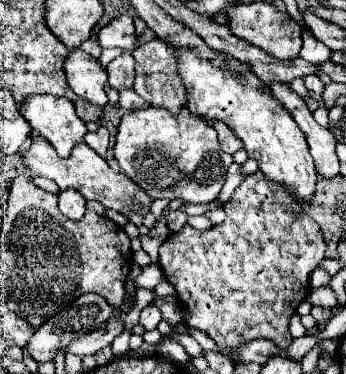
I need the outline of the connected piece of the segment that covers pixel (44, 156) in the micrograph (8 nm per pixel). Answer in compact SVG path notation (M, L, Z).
M33 136L31 138L31 146L23 152L23 166L33 174L33 176L43 176L53 180L59 190L67 190L73 188L77 192L83 194L85 200L95 200L99 204L103 204L105 208L117 210L123 216L127 216L133 224L137 224L137 228L143 226L143 216L149 212L151 206L151 198L139 188L135 186L133 180L129 180L123 172L115 172L93 148L89 148L85 142L77 144L71 152L69 158L61 158L51 144L43 138L43 136Z

